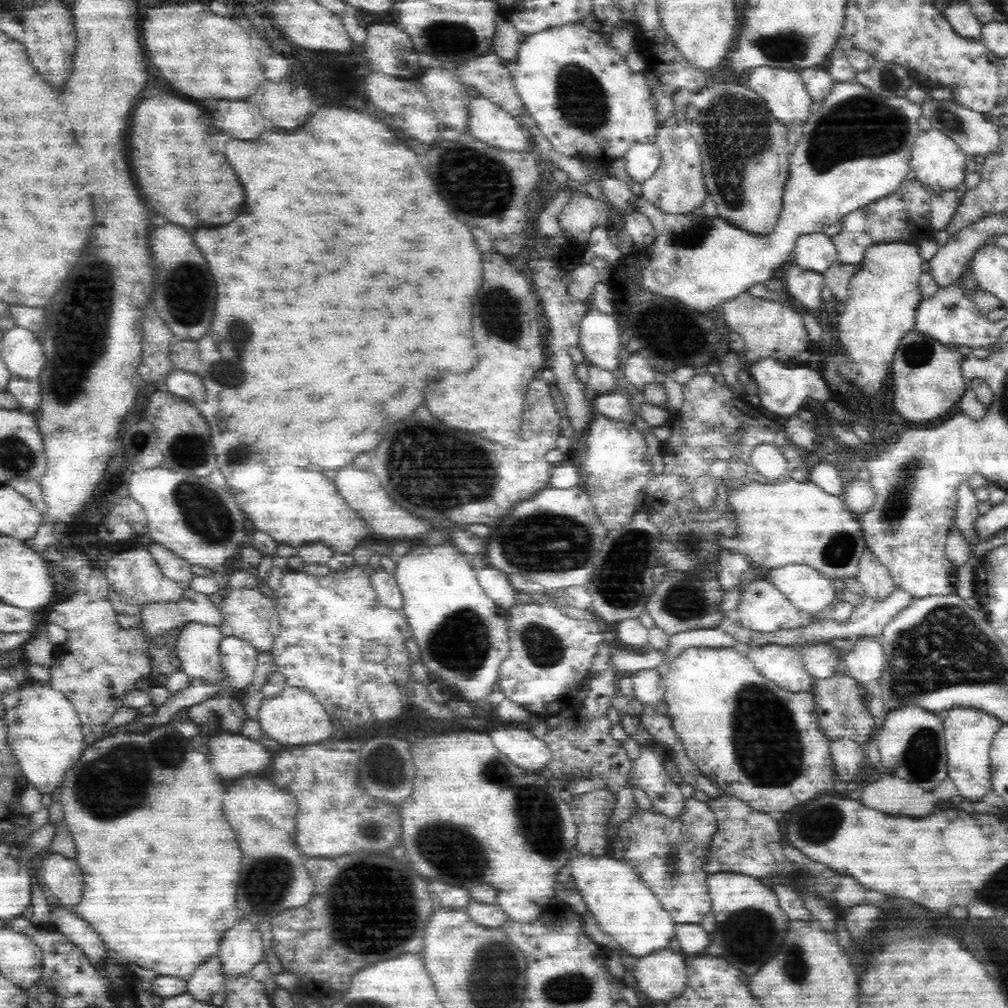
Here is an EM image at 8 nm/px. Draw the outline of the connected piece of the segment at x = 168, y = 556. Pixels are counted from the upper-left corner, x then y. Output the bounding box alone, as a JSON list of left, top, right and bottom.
[144,543,194,589]

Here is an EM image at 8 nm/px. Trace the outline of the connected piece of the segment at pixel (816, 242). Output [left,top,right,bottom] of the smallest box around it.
[789,231,837,274]

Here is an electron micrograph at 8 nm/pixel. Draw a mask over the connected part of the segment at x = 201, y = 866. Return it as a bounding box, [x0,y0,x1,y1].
[48,726,242,976]

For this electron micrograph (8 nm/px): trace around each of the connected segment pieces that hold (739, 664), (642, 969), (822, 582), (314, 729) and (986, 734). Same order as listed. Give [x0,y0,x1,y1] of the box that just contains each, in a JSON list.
[[662,647,841,815],[632,947,688,1000],[769,564,842,613],[258,686,336,747],[942,704,1003,800]]

